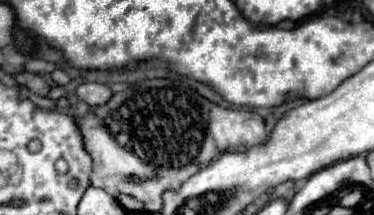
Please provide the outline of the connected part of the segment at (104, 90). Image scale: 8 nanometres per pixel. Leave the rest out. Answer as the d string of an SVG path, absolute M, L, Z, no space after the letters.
M86 82L76 88L76 96L80 96L90 106L102 106L112 98L112 90L106 84Z

